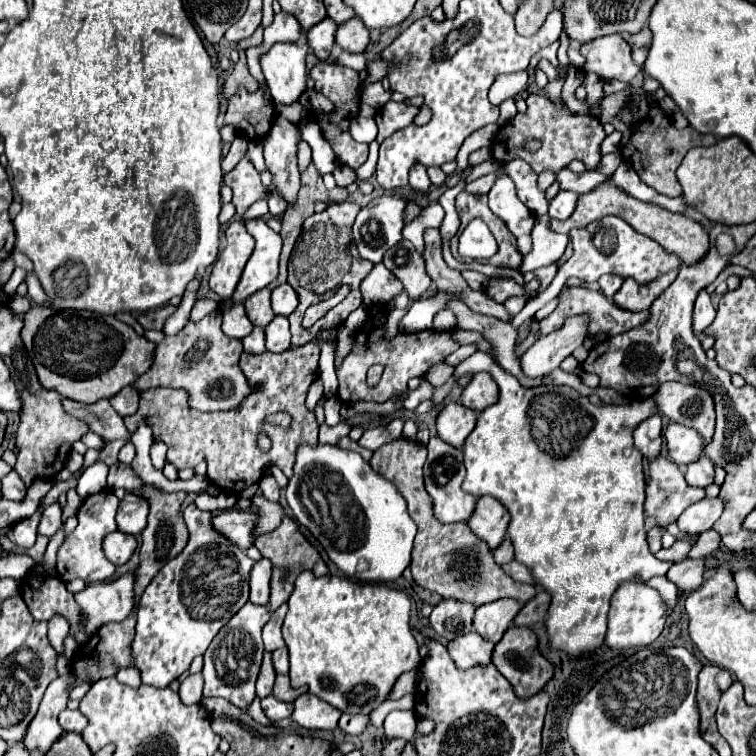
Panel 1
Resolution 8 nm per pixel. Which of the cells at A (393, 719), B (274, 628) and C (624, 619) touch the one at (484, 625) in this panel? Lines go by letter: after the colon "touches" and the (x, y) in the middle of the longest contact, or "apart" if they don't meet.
A: apart
B: apart
C: apart

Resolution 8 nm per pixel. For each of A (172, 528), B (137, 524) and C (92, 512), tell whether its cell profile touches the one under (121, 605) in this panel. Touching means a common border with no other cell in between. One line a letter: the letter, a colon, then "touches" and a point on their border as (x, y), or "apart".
A: touches (133, 590)
B: apart
C: touches (96, 582)

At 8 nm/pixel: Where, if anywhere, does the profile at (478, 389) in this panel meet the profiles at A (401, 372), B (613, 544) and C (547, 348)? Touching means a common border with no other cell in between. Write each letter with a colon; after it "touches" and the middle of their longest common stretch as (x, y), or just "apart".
A: apart
B: touches (496, 384)
C: apart

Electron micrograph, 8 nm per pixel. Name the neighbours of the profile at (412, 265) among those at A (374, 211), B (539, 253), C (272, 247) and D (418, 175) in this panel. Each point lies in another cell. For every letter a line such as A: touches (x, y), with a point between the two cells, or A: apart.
A: touches (389, 248)
B: apart
C: apart
D: apart

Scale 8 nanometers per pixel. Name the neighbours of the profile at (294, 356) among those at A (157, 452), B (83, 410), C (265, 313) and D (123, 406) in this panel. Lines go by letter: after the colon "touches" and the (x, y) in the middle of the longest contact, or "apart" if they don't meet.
A: touches (166, 449)
B: touches (126, 427)
C: apart
D: touches (137, 407)

